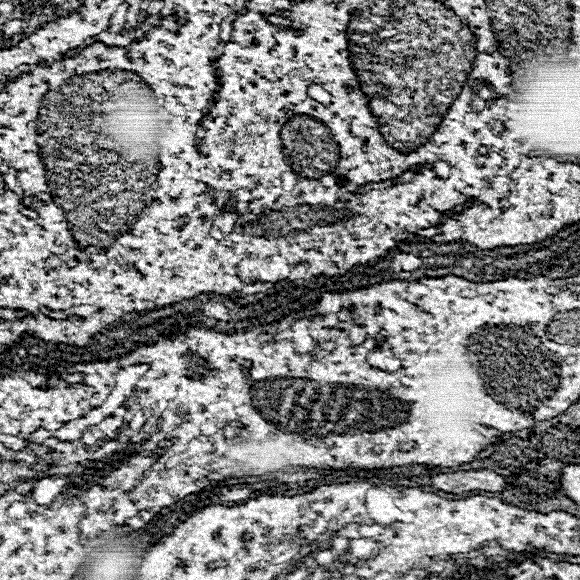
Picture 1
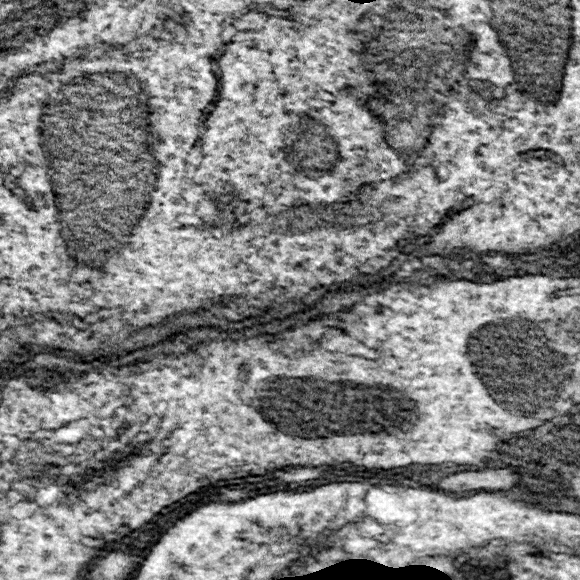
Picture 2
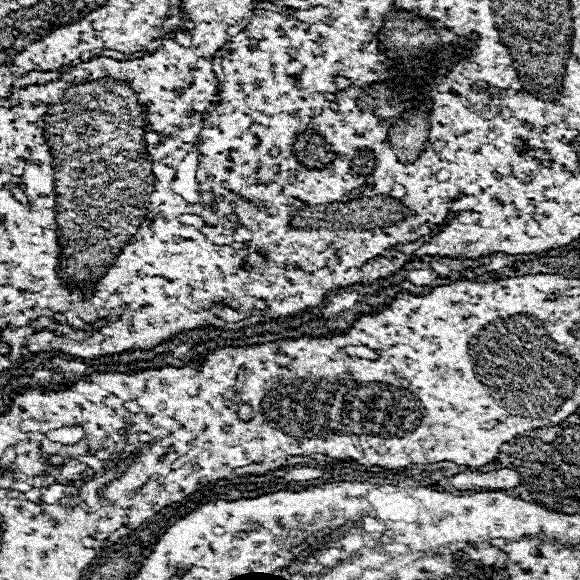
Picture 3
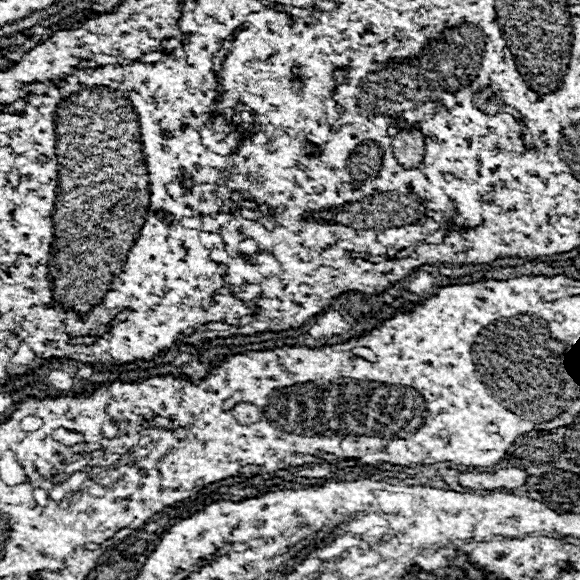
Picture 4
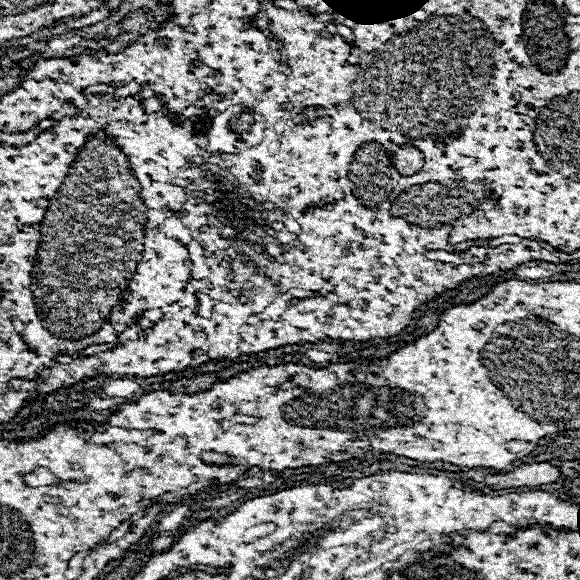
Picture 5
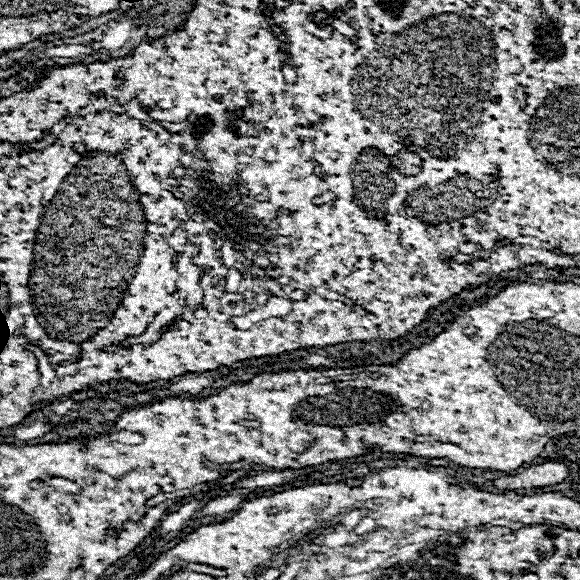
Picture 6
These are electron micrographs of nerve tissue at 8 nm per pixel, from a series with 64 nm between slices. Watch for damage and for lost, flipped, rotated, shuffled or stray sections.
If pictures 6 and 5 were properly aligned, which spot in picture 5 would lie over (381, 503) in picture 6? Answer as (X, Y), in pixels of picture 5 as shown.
(381, 503)

